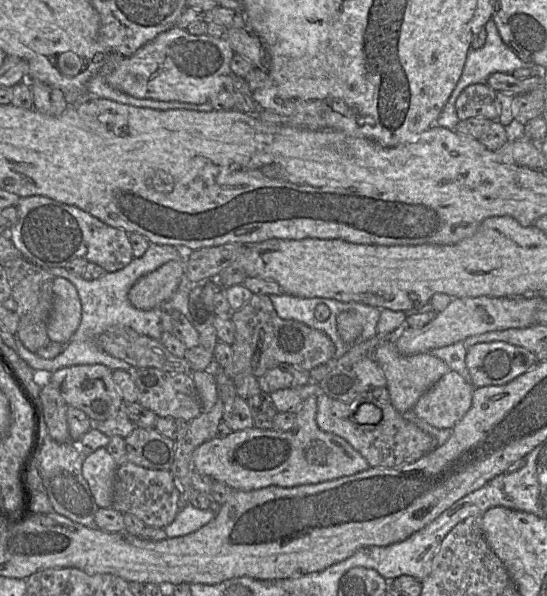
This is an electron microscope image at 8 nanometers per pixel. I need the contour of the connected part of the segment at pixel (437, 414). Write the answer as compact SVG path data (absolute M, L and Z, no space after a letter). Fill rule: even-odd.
M450 370L412 407L414 414L438 429L452 429L471 406L473 386Z

